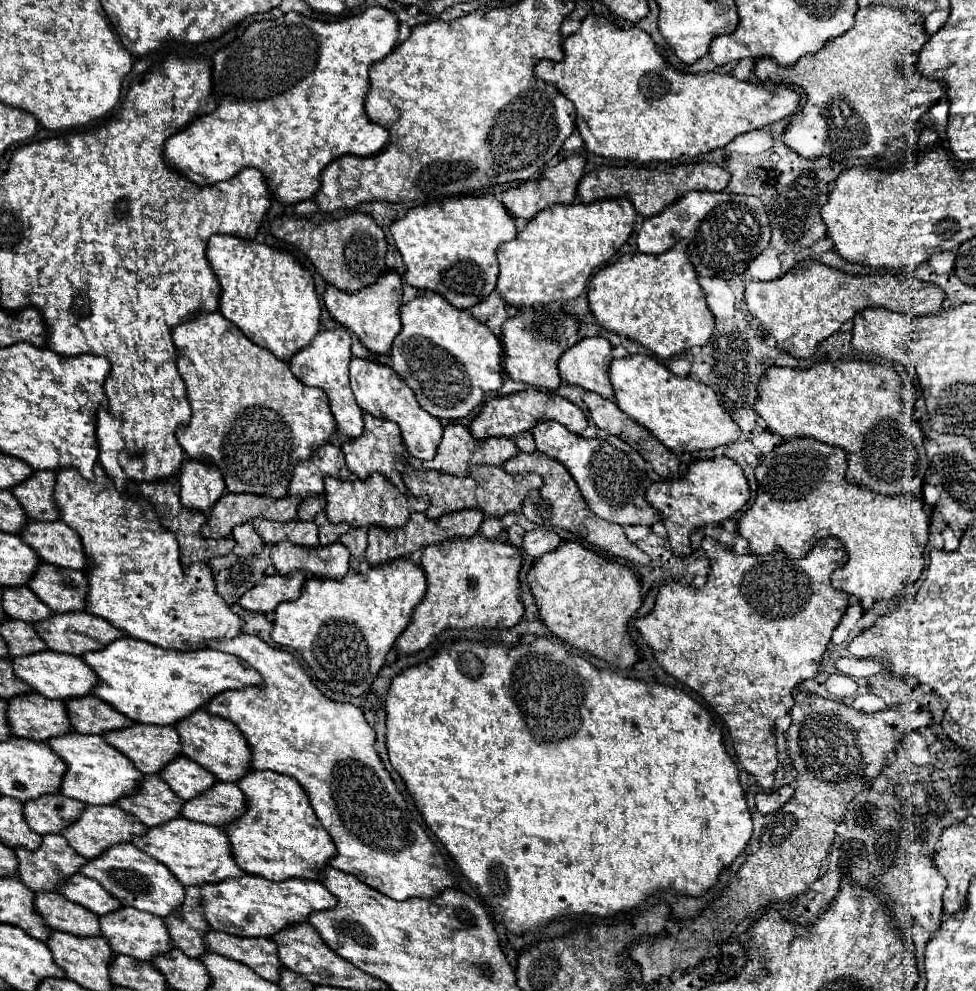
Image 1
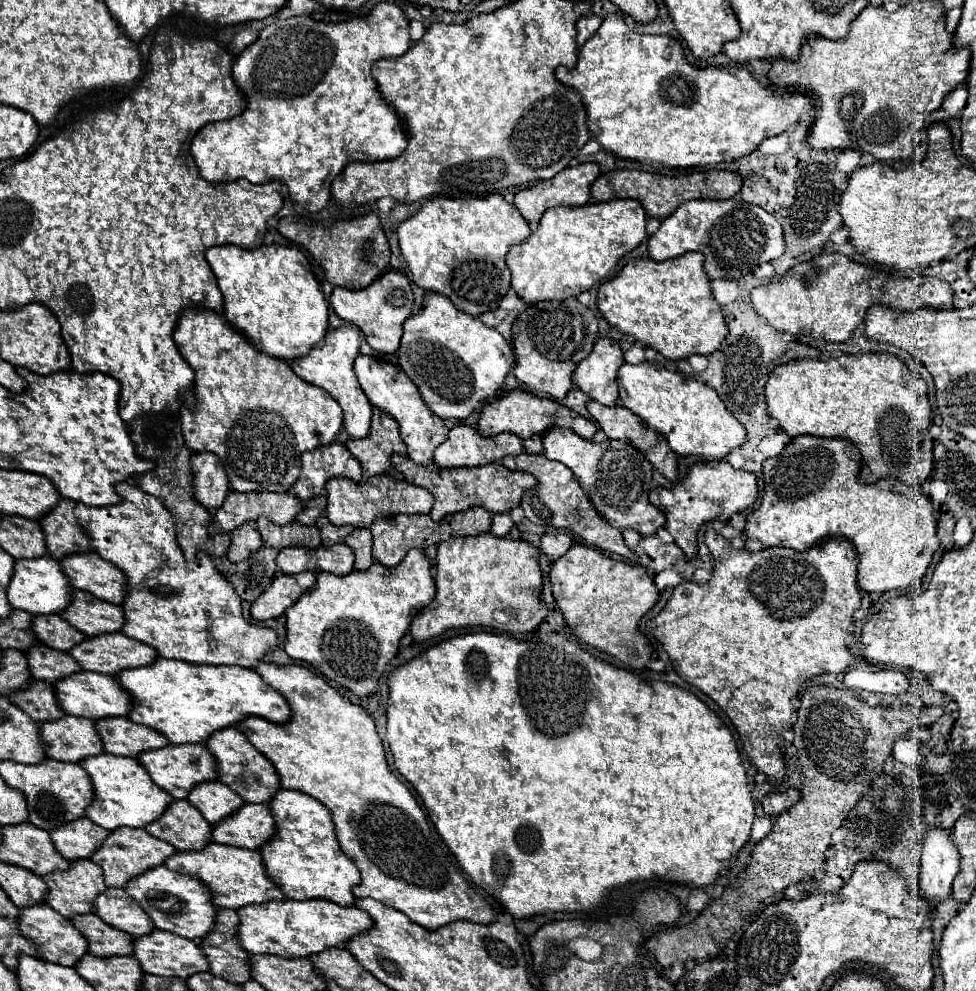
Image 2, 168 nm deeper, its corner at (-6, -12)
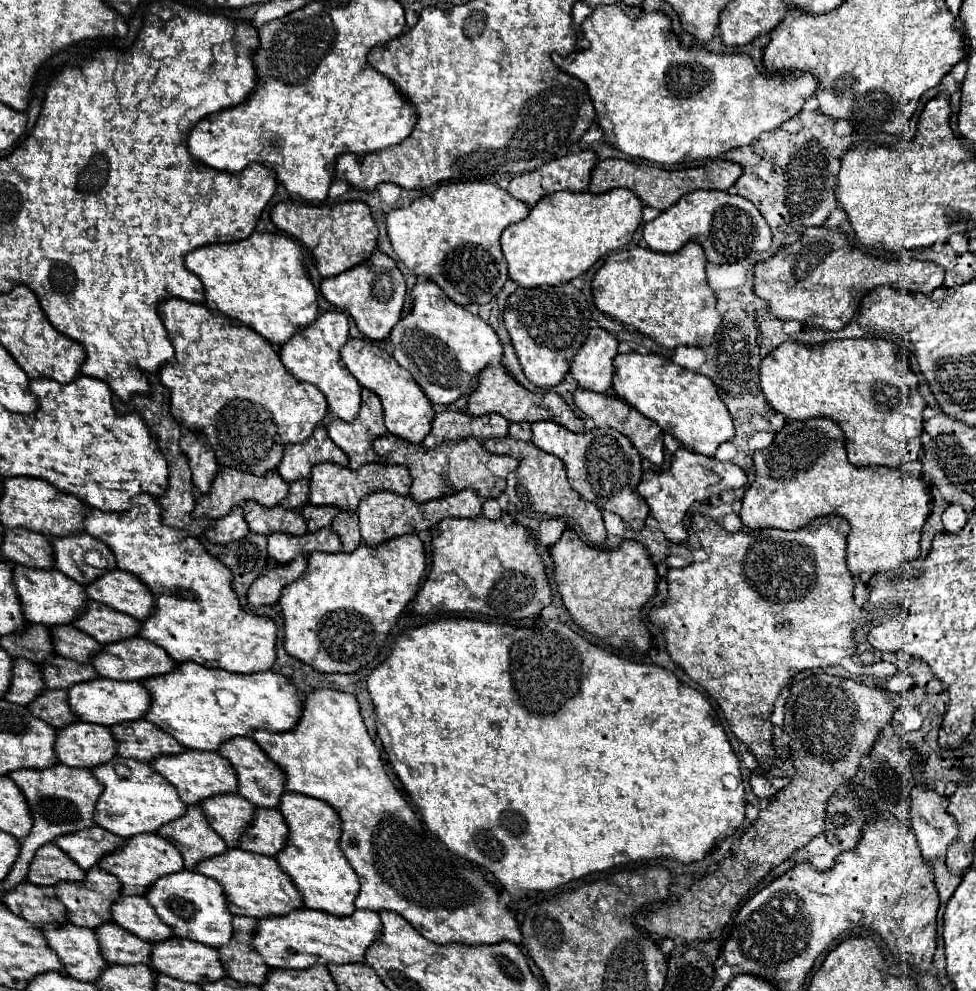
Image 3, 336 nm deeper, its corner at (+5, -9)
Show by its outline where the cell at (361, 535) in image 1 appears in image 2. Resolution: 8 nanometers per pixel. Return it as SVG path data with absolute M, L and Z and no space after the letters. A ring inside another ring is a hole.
M355 529L351 535L345 537L345 543L353 549L355 569L357 571L367 571L373 565L373 557L371 557L371 531L369 529Z

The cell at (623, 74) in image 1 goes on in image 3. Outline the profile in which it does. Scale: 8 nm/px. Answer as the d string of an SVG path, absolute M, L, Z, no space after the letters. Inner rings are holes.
M618 4L596 6L582 22L582 34L590 42L590 48L568 56L552 54L554 64L588 86L596 122L614 148L632 158L644 158L658 164L716 158L732 148L746 146L762 132L776 130L782 122L796 116L818 88L816 78L808 72L798 76L762 74L748 54L716 54L706 48L688 48L672 32L670 18L662 10L646 12L640 18L628 18Z

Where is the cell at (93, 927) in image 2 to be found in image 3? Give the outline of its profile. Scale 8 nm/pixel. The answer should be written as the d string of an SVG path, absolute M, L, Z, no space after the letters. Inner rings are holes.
M114 922L104 924L104 926L96 928L96 936L100 942L102 954L110 964L122 964L122 966L146 964L146 966L150 966L152 944L140 940L132 932L124 930L122 926L118 926Z

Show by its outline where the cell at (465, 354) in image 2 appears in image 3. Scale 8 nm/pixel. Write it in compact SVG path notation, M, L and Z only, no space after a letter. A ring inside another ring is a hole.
M418 282L412 288L412 298L412 312L390 332L394 358L412 374L432 404L452 404L470 390L476 372L502 360L502 344L480 316L454 304L434 282Z

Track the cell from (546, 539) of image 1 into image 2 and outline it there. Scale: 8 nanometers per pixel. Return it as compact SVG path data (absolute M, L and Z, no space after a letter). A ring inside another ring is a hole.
M557 533L557 535L543 535L539 549L547 555L549 561L557 561L569 551L571 545L573 545L573 539L567 533Z

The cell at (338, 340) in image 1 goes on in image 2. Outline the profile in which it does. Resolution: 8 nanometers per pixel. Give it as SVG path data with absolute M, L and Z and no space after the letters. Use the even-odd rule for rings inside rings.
M339 327L331 329L315 349L307 357L301 357L291 363L293 371L307 383L325 389L343 409L343 427L353 439L365 439L369 435L369 421L371 421L371 405L357 383L353 361L359 355L359 329L357 327Z

